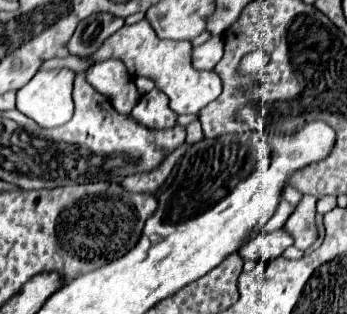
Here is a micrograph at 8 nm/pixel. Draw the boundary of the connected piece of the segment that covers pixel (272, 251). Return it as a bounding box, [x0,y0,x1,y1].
[240,228,294,262]

